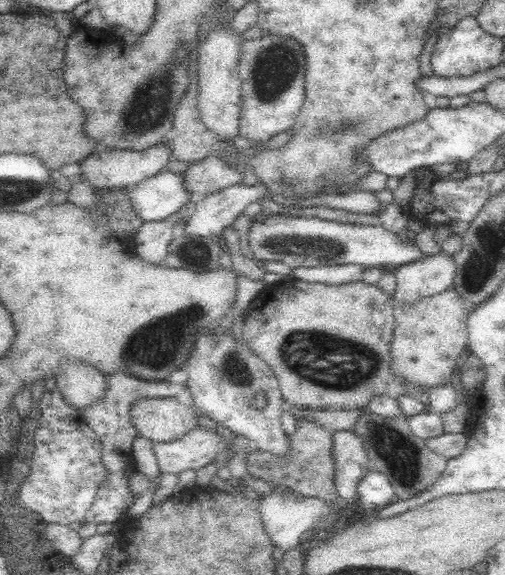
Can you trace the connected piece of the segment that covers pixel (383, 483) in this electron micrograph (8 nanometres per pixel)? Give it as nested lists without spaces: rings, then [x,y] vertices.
[[[369,471],[358,483],[357,495],[363,510],[379,509],[396,499],[389,477],[381,472]]]

